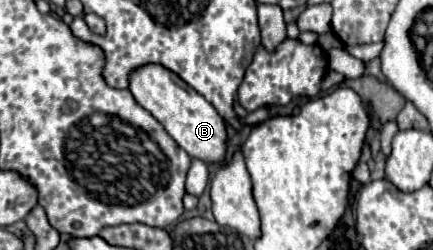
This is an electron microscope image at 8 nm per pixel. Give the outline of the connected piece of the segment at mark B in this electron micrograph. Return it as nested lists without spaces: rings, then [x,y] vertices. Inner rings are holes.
[[[149,65],[141,67],[141,71],[133,71],[129,89],[135,101],[141,107],[145,107],[177,141],[177,145],[183,147],[193,159],[217,165],[225,163],[225,153],[227,153],[225,119],[215,111],[215,107],[205,97],[193,91],[181,77],[173,75],[173,71],[165,71],[165,67]]]

